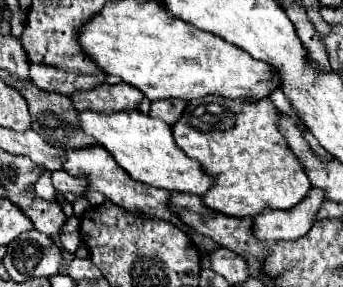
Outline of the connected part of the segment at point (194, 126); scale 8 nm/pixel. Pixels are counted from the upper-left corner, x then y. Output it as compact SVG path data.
M205 96L187 102L179 122L173 126L177 146L199 160L207 174L215 176L215 188L203 196L205 206L225 216L255 216L265 208L289 210L311 190L305 166L295 158L279 132L281 112L269 98L259 102Z

